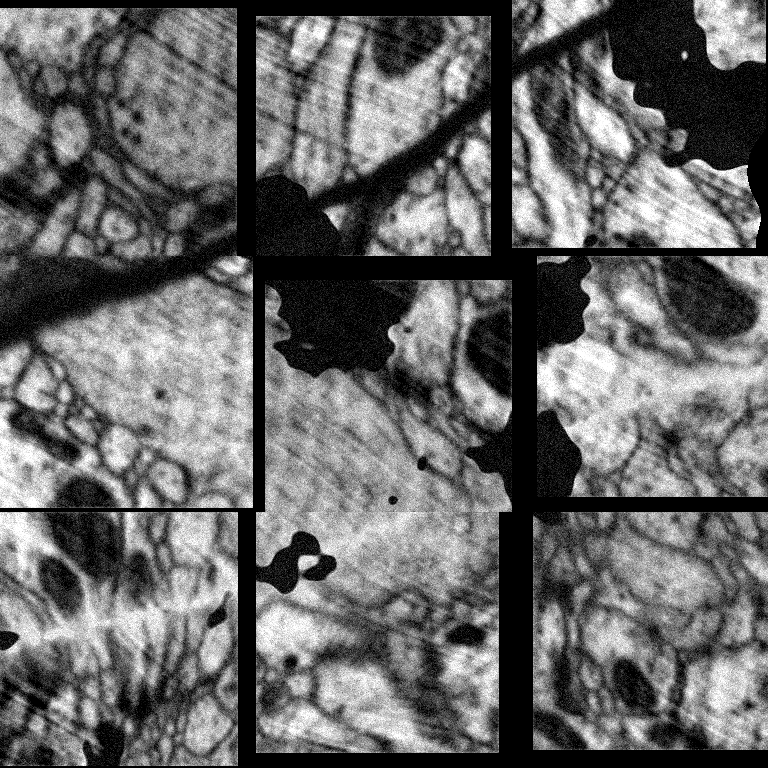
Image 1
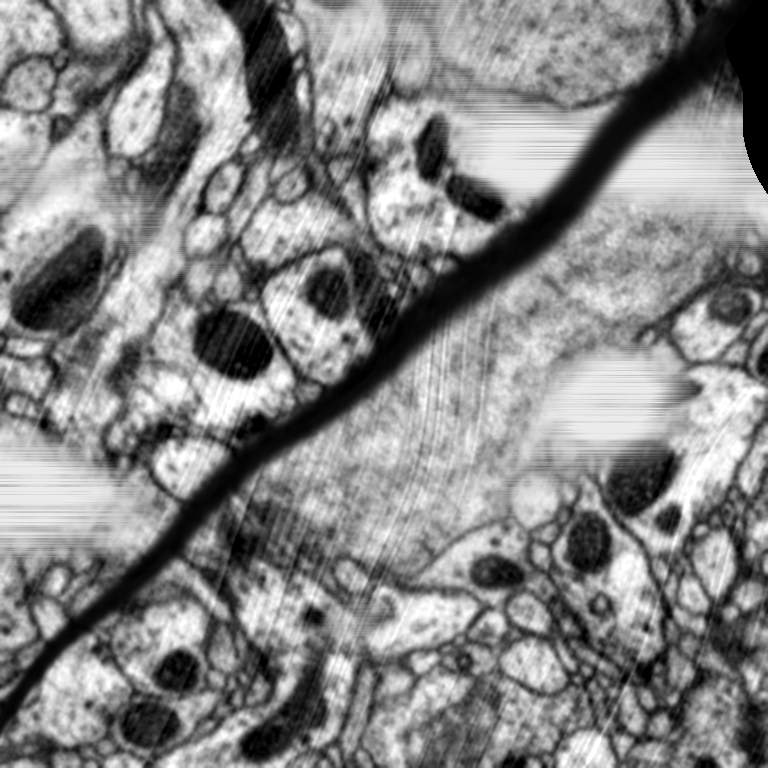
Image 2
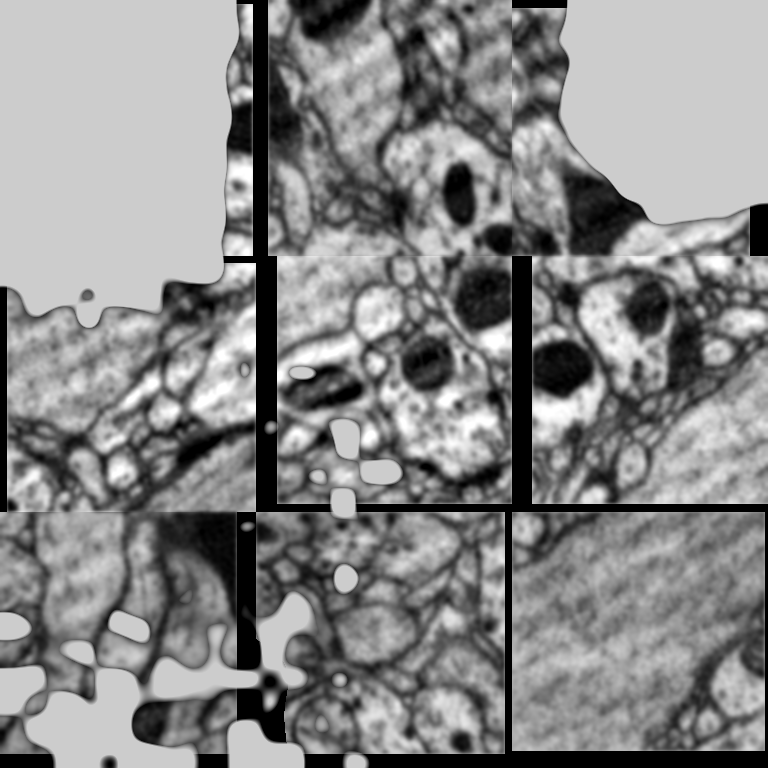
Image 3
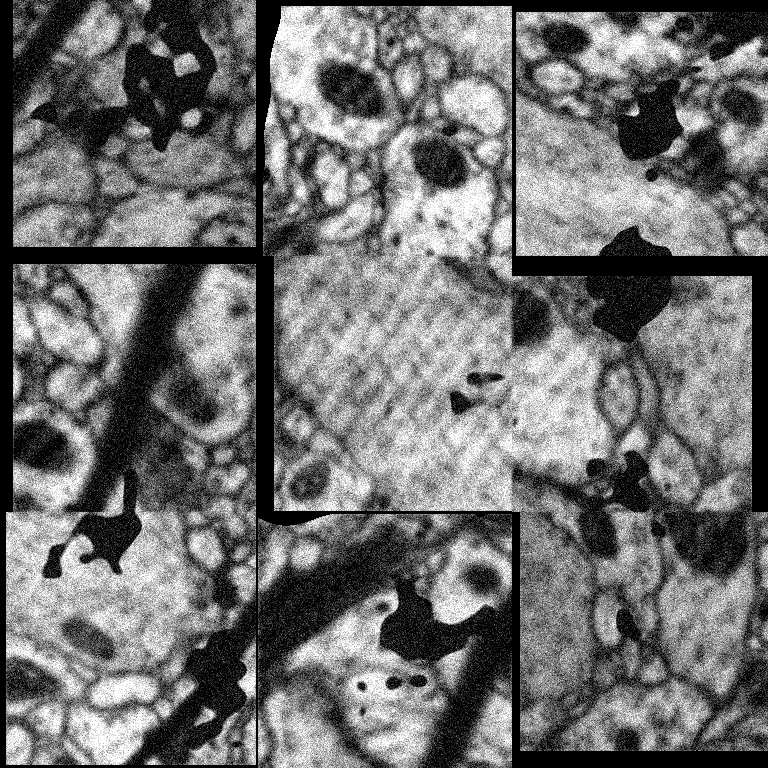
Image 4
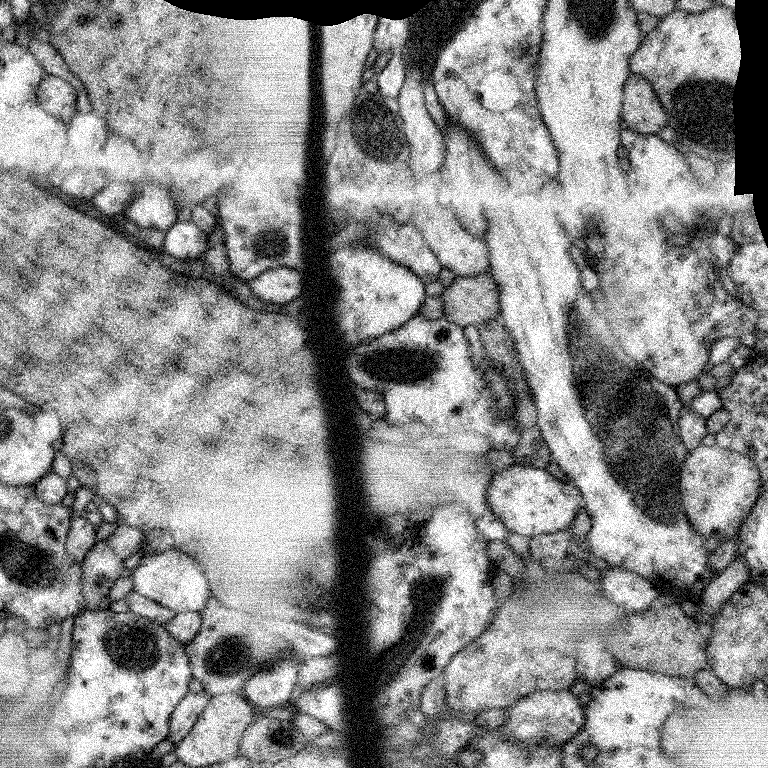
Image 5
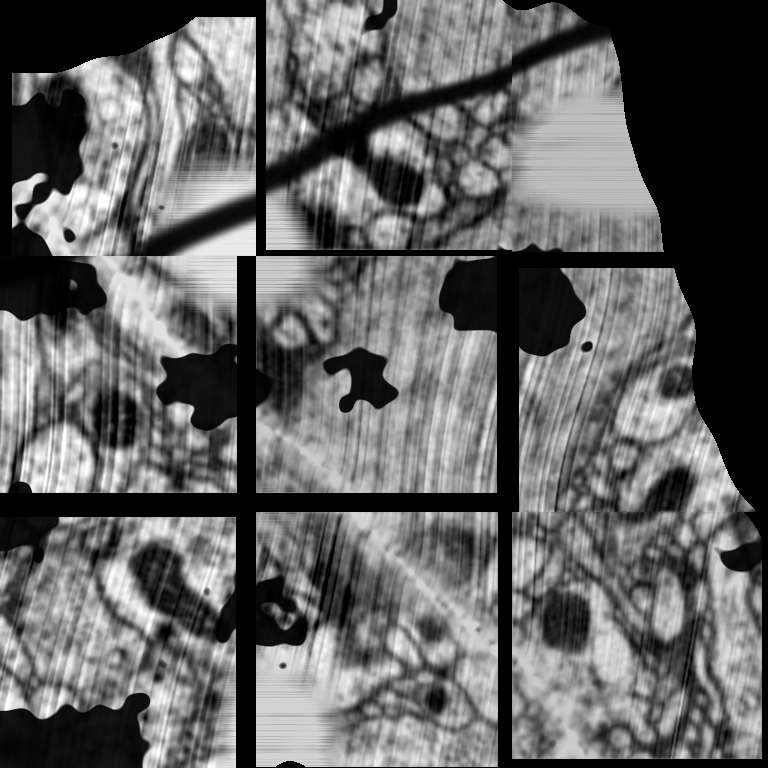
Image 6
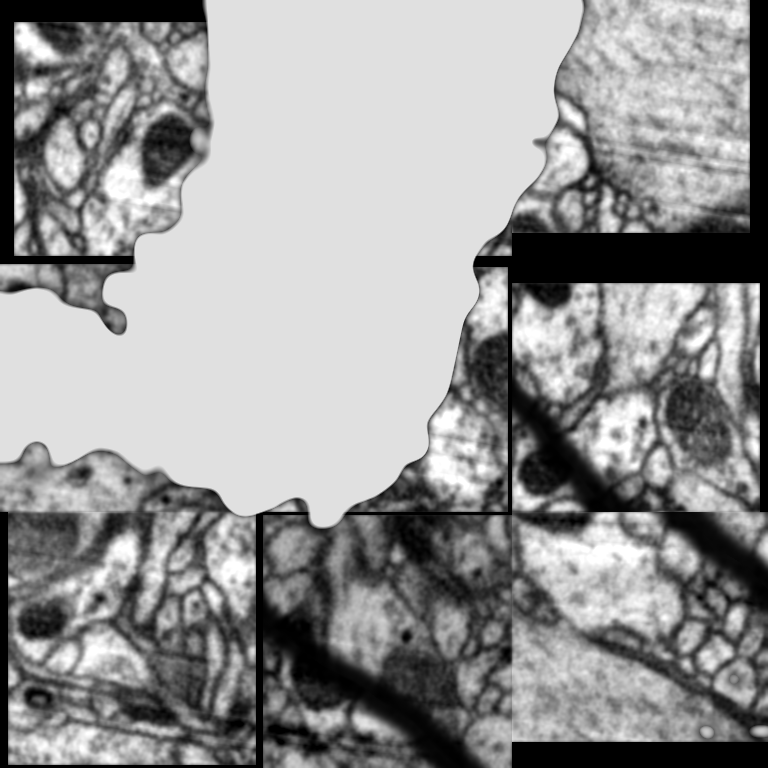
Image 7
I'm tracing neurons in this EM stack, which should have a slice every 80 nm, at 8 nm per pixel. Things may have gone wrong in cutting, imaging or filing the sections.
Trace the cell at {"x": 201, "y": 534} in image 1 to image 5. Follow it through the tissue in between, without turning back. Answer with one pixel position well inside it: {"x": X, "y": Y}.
{"x": 174, "y": 579}

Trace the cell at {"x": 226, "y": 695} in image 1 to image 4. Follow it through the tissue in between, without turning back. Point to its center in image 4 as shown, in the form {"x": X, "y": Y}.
{"x": 48, "y": 720}

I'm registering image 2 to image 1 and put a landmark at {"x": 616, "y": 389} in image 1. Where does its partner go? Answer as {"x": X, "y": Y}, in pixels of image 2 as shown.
{"x": 149, "y": 396}

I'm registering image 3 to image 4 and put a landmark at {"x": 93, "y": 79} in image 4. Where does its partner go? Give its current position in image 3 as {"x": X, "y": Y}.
{"x": 447, "y": 549}

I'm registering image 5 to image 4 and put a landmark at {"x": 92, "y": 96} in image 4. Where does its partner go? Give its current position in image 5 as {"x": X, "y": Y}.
{"x": 540, "y": 569}

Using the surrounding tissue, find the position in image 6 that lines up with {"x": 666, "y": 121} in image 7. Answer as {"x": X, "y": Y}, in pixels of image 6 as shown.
{"x": 529, "y": 403}

